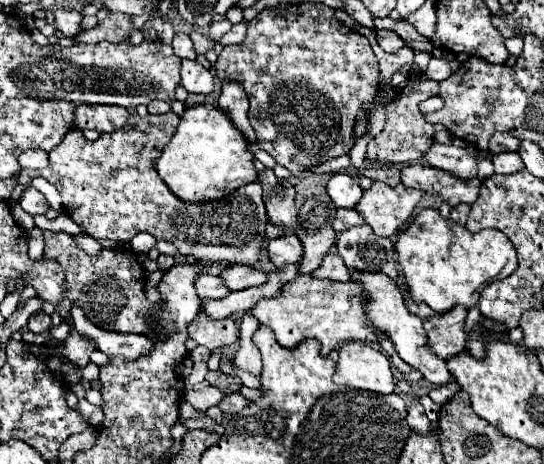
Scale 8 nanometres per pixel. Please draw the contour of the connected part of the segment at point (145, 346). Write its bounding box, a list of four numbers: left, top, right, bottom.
[69,306,153,358]

